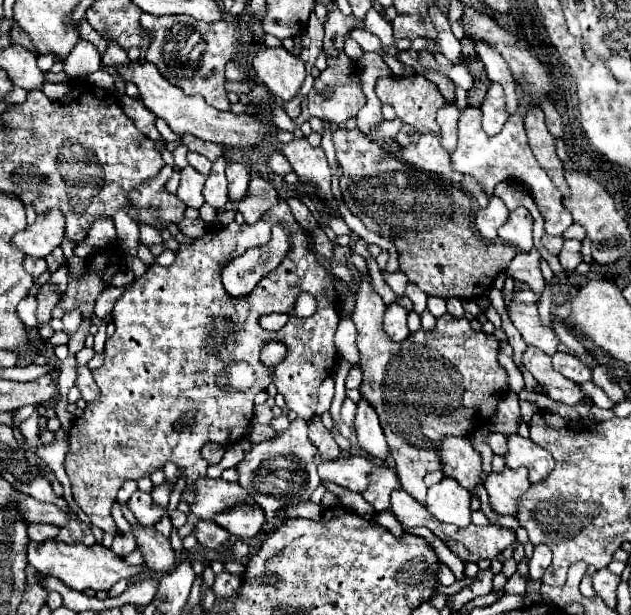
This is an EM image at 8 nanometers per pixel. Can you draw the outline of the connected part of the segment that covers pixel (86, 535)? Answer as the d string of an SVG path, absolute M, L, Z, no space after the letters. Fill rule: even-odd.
M69 509L67 511L69 513L69 523L67 525L63 525L61 527L61 531L59 531L59 535L55 537L59 543L83 543L83 545L93 545L95 543L95 537L93 537L93 531L83 523L83 521L79 521L73 513L73 509Z

